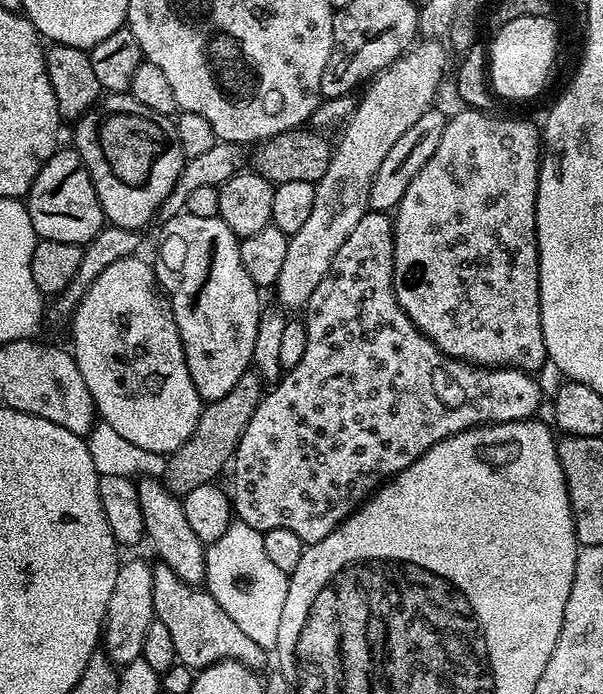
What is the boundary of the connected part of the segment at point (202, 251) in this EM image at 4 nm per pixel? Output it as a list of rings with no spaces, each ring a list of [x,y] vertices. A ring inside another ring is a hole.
[[[183,211],[180,215],[163,221],[162,227],[164,229],[160,232],[160,245],[156,248],[156,260],[154,259],[156,279],[159,287],[170,297],[172,313],[176,319],[180,337],[184,343],[186,366],[190,370],[190,378],[198,390],[201,401],[211,402],[218,398],[226,398],[226,394],[230,394],[230,390],[234,390],[234,386],[238,383],[238,378],[242,378],[242,374],[249,371],[252,364],[254,342],[258,338],[258,322],[260,321],[262,311],[262,303],[260,304],[260,296],[262,296],[261,289],[257,288],[254,282],[250,282],[250,274],[246,274],[245,268],[242,267],[240,240],[232,233],[230,226],[226,226],[226,222],[220,220],[219,216],[215,216],[214,218],[194,218],[194,214]]]

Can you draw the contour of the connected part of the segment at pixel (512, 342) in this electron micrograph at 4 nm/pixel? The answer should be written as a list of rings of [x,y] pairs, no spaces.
[[[465,107],[457,116],[447,117],[442,139],[438,142],[438,150],[430,154],[430,162],[410,178],[410,186],[406,186],[406,194],[402,194],[402,202],[394,210],[394,266],[392,281],[396,300],[402,310],[414,322],[414,326],[438,350],[455,360],[467,360],[470,364],[479,364],[486,368],[502,368],[511,366],[521,368],[529,374],[539,373],[539,368],[546,364],[548,351],[542,338],[542,318],[540,317],[540,251],[536,241],[536,195],[538,194],[538,178],[540,177],[540,157],[542,155],[542,132],[528,120],[507,120],[504,116],[488,116],[487,111]]]

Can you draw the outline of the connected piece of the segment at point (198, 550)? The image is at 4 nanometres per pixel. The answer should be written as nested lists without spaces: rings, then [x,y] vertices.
[[[152,476],[146,477],[145,480],[137,479],[136,489],[138,502],[142,505],[144,535],[147,543],[150,542],[156,547],[156,552],[160,555],[159,561],[166,564],[182,582],[195,586],[203,585],[206,574],[206,545],[190,527],[183,499],[177,493],[171,492],[163,479],[155,480]]]

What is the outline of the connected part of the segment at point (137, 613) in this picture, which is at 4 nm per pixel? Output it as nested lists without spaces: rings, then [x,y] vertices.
[[[125,559],[118,570],[118,578],[114,578],[114,594],[110,594],[110,606],[108,613],[104,615],[105,629],[102,633],[102,651],[113,664],[123,666],[141,659],[142,646],[146,642],[146,630],[150,630],[152,621],[156,619],[154,612],[153,587],[154,574],[153,565],[144,560]]]

